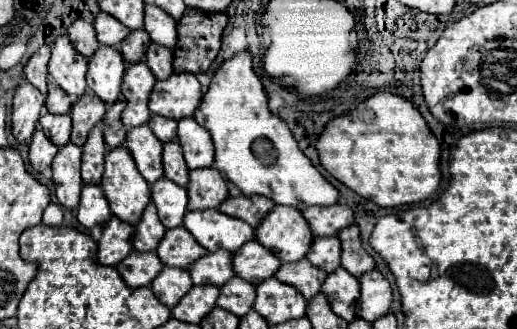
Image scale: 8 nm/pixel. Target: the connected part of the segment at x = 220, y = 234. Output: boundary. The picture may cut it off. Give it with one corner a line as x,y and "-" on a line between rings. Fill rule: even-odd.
203,209
203,211
187,211
183,219
183,227
195,237
195,241
207,251
237,251
245,241
253,239
253,227
241,219
227,217
219,213
219,209

